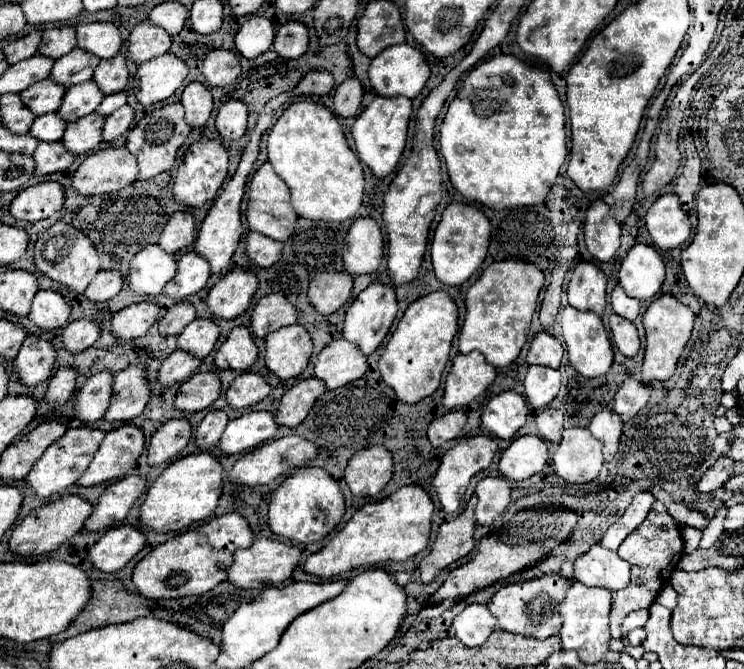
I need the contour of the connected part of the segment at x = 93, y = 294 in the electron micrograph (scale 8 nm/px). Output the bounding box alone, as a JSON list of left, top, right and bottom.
[84,269,124,301]

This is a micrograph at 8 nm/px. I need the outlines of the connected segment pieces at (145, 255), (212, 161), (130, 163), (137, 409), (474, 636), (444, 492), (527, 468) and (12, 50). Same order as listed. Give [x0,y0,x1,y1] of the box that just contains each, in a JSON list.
[[128,245,176,297],[174,139,228,207],[72,147,138,195],[104,365,152,423],[452,603,496,647],[432,435,498,513],[498,435,548,481],[2,31,42,65]]

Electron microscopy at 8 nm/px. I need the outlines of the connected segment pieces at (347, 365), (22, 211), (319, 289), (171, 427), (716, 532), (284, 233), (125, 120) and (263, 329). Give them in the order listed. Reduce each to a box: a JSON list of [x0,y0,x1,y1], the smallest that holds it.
[[314,337,368,389],[10,181,64,221],[308,271,354,315],[148,417,192,465],[699,505,728,549],[246,161,298,241],[104,105,134,143],[252,293,296,339]]

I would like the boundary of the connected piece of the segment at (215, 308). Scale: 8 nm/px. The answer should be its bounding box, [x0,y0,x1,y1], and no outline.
[208,267,258,319]

